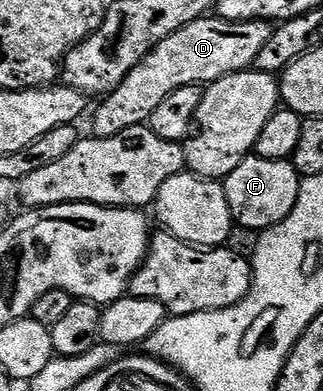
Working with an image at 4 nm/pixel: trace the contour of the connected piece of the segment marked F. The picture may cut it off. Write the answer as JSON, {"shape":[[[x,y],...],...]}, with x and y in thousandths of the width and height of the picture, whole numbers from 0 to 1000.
{"shape":[[[793,394],[762,399],[690,463],[724,575],[817,588],[876,568],[926,506],[935,458],[895,409],[830,409]]]}

